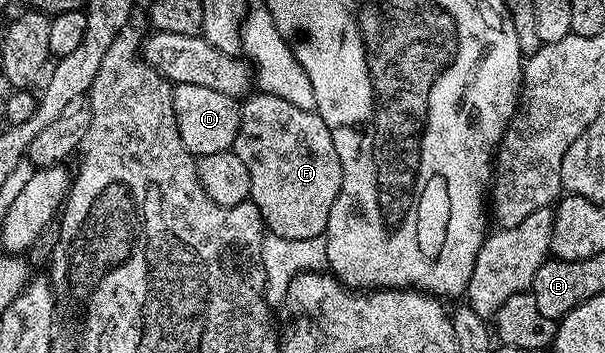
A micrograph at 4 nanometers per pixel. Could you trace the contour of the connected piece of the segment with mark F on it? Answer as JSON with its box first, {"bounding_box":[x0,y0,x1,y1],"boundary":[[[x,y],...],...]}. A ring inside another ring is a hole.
{"bounding_box":[231,93,343,240],"boundary":[[[250,93],[241,107],[241,123],[231,150],[247,164],[251,176],[249,197],[259,208],[268,233],[287,240],[307,240],[324,235],[331,204],[335,204],[343,184],[343,172],[335,144],[331,144],[331,132],[327,132],[327,124],[323,124],[316,110],[295,108],[295,104],[287,104],[287,100],[279,100],[279,96]]]}

